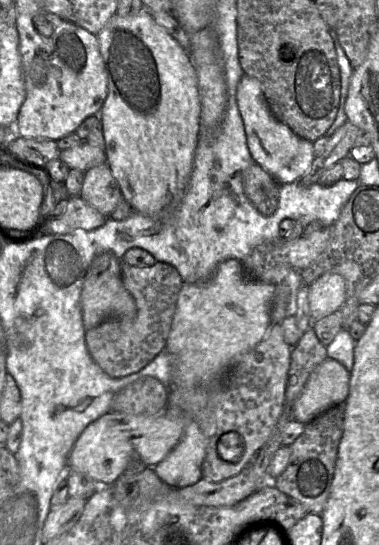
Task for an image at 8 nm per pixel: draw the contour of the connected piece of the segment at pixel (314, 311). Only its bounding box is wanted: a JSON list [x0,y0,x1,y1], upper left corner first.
[308,272,346,319]

